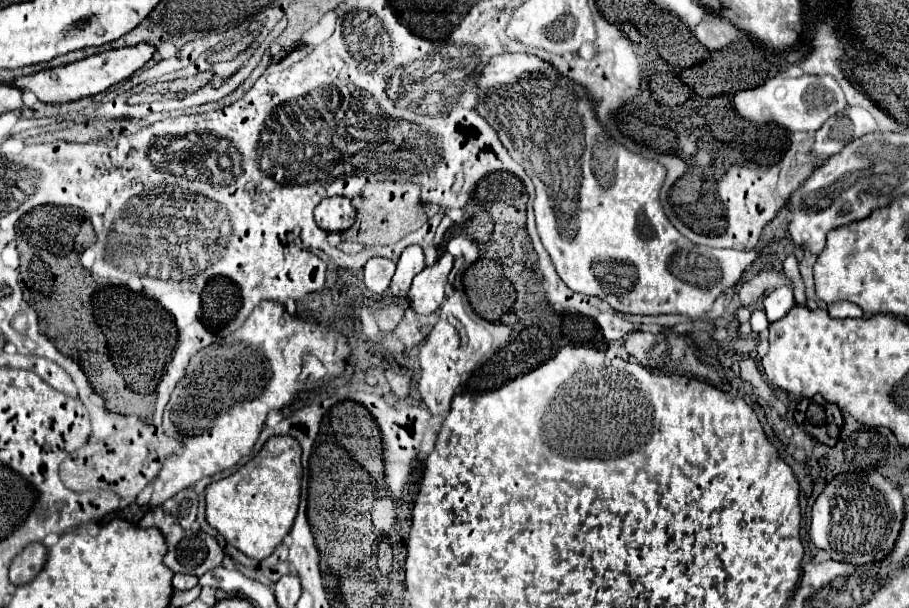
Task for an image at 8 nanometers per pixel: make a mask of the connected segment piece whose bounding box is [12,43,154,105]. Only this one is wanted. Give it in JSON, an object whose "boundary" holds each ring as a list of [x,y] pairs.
{"boundary":[[[142,43],[134,45],[134,47],[112,49],[112,51],[104,51],[104,53],[86,57],[82,61],[74,61],[70,65],[64,65],[64,67],[54,67],[48,71],[38,71],[34,75],[20,77],[12,85],[18,89],[32,91],[42,103],[62,105],[62,103],[70,103],[70,101],[78,101],[82,97],[98,95],[98,93],[106,91],[108,87],[116,85],[118,81],[128,79],[136,69],[140,69],[152,57],[152,53],[154,53],[154,49],[150,45],[142,45]]]}

